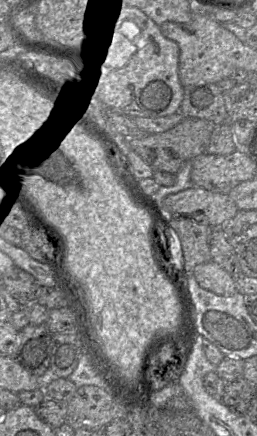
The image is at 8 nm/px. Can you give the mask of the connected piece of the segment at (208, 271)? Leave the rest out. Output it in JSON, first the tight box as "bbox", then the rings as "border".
{"bbox":[193,260,238,296],"border":[[[212,260],[198,265],[193,275],[200,287],[216,295],[231,296],[238,292],[235,278]]]}

